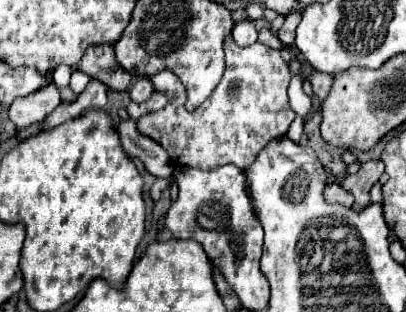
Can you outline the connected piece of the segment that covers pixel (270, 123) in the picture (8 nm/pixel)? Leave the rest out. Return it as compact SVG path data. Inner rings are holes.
M231 35L225 37L223 47L227 63L225 73L205 103L191 113L183 107L187 91L183 83L179 83L179 77L171 71L159 71L151 77L155 91L167 93L171 103L167 103L161 111L147 113L137 119L137 129L141 135L157 141L175 165L215 169L225 163L233 163L239 169L247 169L255 161L259 149L263 149L271 139L283 137L295 119L295 111L289 107L287 97L291 73L281 53L263 43L239 47Z

